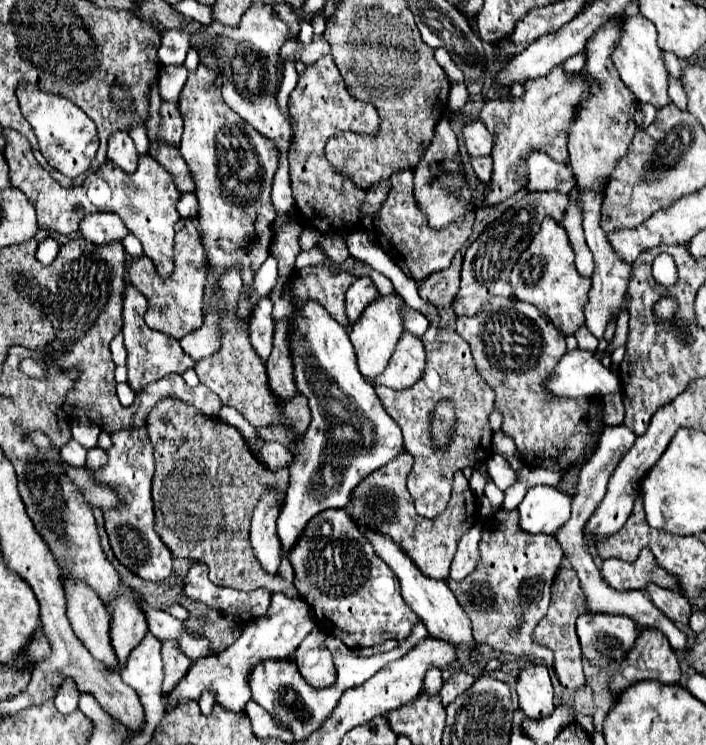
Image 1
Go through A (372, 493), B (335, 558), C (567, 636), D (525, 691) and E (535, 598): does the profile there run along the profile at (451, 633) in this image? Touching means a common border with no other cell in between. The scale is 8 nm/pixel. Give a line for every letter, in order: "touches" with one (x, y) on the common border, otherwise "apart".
A: touches (405, 551)
B: touches (391, 571)
C: apart
D: apart
E: touches (462, 608)

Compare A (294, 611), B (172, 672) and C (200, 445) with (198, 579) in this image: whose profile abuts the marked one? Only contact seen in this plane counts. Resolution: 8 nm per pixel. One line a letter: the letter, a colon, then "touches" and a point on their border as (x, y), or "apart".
A: touches (265, 612)
B: apart
C: touches (229, 586)

